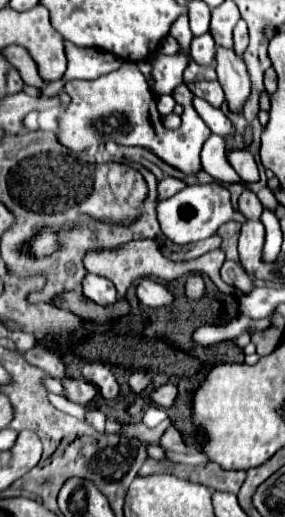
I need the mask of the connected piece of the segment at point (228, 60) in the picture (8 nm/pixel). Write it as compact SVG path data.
M216 47L216 51L214 65L218 81L226 93L226 101L232 111L242 111L242 105L250 95L250 77L246 73L244 59L226 47Z

